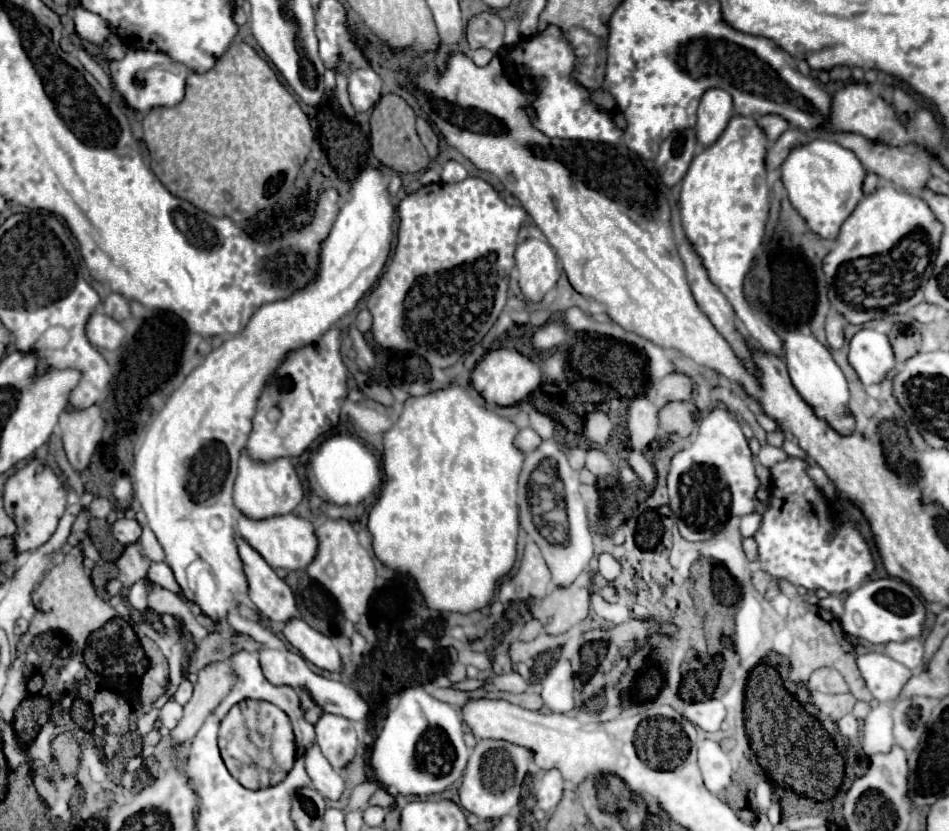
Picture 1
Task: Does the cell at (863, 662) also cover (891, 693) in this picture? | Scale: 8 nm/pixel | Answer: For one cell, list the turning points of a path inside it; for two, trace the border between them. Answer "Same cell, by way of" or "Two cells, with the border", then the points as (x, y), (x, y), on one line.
Same cell, by way of (878, 678)

